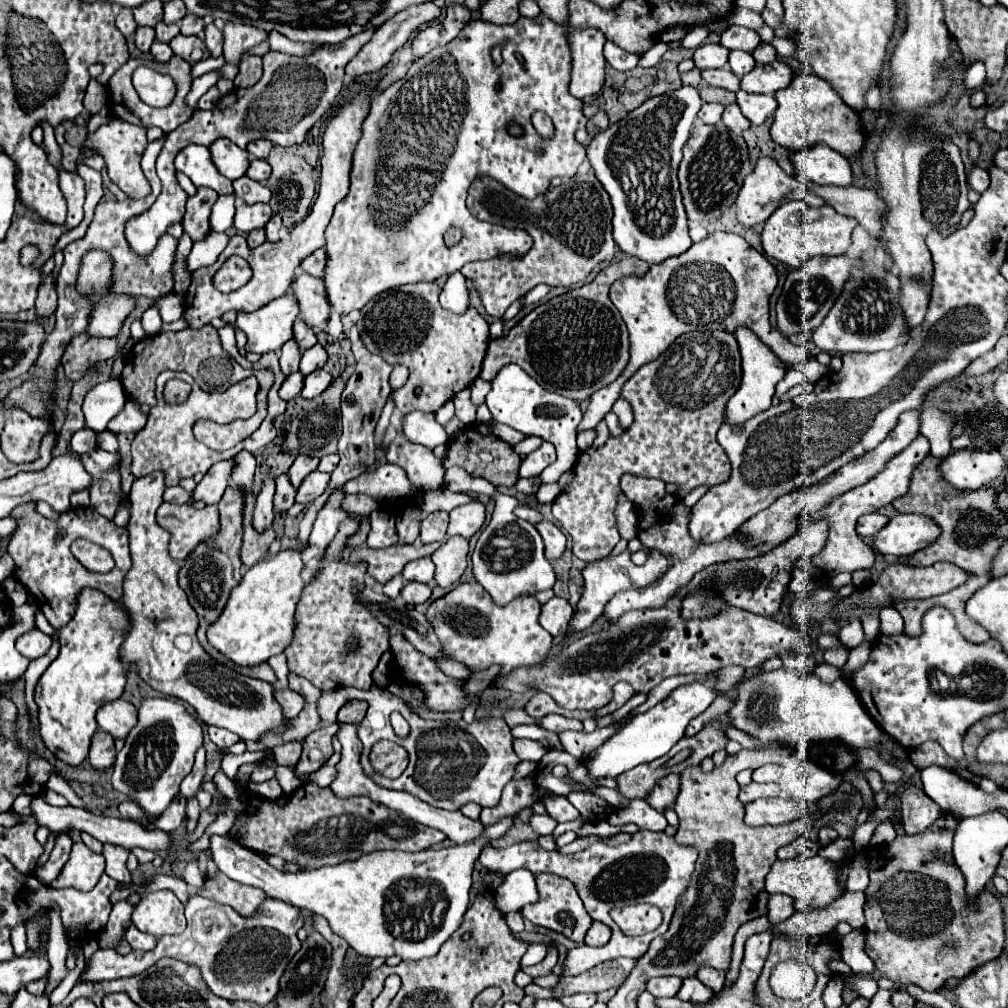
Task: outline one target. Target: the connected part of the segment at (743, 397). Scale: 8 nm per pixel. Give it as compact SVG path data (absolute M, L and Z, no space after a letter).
M739 326L735 330L735 338L739 342L739 350L741 350L741 366L743 366L743 380L739 386L739 392L729 400L727 404L727 424L741 424L745 420L749 420L751 416L767 410L771 406L771 398L775 394L775 386L777 382L785 376L785 368L783 362L771 352L769 346L765 346L751 328L747 326Z

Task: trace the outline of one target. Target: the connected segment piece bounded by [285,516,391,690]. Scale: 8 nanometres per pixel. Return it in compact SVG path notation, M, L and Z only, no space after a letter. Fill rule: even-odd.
M359 516L345 518L339 526L335 540L329 544L323 556L323 564L315 578L305 586L299 610L295 642L285 650L289 660L289 670L307 678L319 690L337 690L341 686L371 688L371 672L377 666L383 652L389 648L389 628L383 626L361 602L361 590L365 586L365 562L343 562L347 538L359 530ZM347 638L357 639L358 648L354 652L345 650Z

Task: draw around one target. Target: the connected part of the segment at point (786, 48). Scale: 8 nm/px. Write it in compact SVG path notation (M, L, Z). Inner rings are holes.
M775 36L769 44L777 50L779 56L795 56L795 42L791 42L787 38L777 38Z

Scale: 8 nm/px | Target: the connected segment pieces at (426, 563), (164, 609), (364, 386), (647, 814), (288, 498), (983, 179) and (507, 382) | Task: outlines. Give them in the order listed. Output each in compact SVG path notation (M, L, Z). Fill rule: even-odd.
M419 558L419 560L409 562L403 568L403 578L427 584L427 582L433 580L433 572L435 572L435 564L429 558Z
M151 474L151 478L139 478L133 482L129 500L131 500L131 520L129 520L129 538L131 538L131 560L133 566L125 576L125 584L123 584L123 598L121 598L121 606L127 610L129 618L131 618L131 628L127 638L121 644L119 650L119 658L123 664L127 666L135 666L137 674L157 692L167 694L167 696L177 696L179 700L189 702L195 710L197 716L207 724L207 726L219 726L225 728L229 732L235 732L241 740L259 740L261 734L265 734L267 730L281 730L285 718L281 712L281 706L277 704L277 700L273 698L273 688L267 682L259 682L255 678L243 676L235 670L231 670L229 666L213 660L203 646L197 640L197 614L195 610L191 610L185 592L181 590L179 582L177 582L177 574L181 570L181 566L177 562L173 562L173 558L169 556L169 532L163 530L157 520L155 520L155 512L157 508L163 504L163 476L161 474ZM179 634L189 634L193 640L193 646L189 652L181 652L175 648L175 638Z
M361 338L357 342L353 342L353 354L355 354L355 374L349 378L347 388L341 396L341 422L343 422L343 434L339 438L339 456L341 462L337 466L335 472L331 472L331 482L327 486L327 492L318 497L305 512L301 524L299 524L299 540L307 542L307 538L311 533L311 526L315 522L318 510L324 505L333 490L339 490L345 482L369 472L373 468L375 462L375 426L377 420L381 416L381 410L387 402L387 396L391 392L389 388L389 374L393 370L391 364L383 362L381 356L371 354L365 344L361 342Z
M635 798L631 800L629 808L625 810L617 810L615 814L611 814L607 818L607 822L611 826L623 826L623 824L637 824L639 828L645 830L665 830L667 820L661 812L657 812L655 808L651 808L647 804L647 800L643 798Z
M287 474L277 476L277 490L275 490L275 510L287 512L295 502L295 488L289 482Z
M973 166L973 170L969 172L969 178L967 178L969 186L975 190L975 192L983 192L987 188L987 182L989 182L989 174L985 168L979 168L979 166Z
M515 364L505 366L491 384L493 384L493 388L487 394L487 408L491 410L493 420L507 424L527 436L539 436L545 442L551 442L557 450L557 460L541 472L541 480L557 482L559 476L563 472L571 470L571 466L577 460L579 448L575 444L575 436L577 436L577 424L581 422L581 416L583 416L579 410L579 404L575 400L569 400L569 398L563 398L549 390L543 390L531 376L527 376Z

